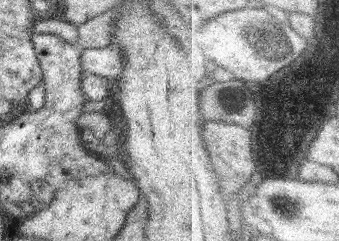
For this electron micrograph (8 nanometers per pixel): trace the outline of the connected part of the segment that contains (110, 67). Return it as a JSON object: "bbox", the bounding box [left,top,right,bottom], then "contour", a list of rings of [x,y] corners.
{"bbox":[82,44,125,80],"contour":[[[108,44],[103,48],[82,48],[83,73],[90,73],[115,80],[124,71],[125,57],[118,44]]]}

